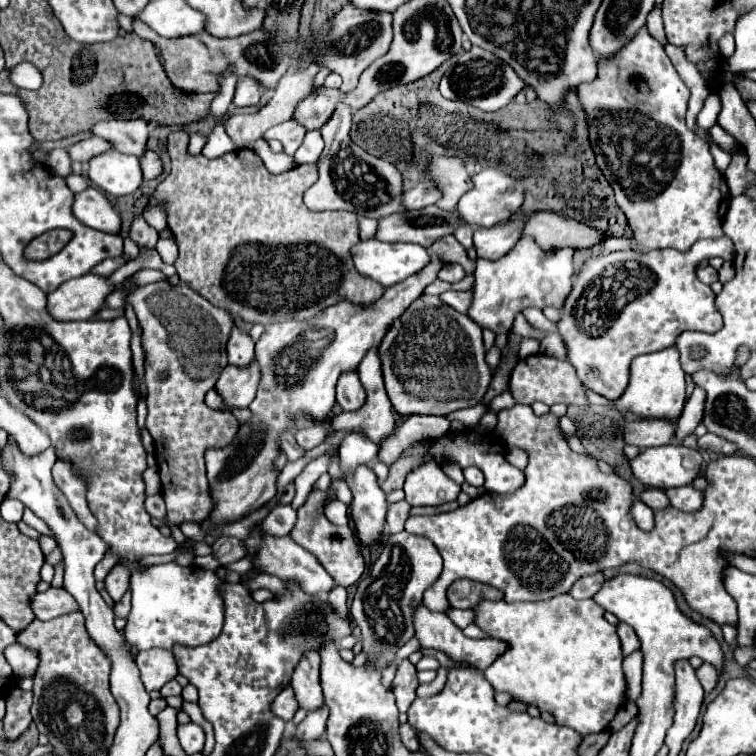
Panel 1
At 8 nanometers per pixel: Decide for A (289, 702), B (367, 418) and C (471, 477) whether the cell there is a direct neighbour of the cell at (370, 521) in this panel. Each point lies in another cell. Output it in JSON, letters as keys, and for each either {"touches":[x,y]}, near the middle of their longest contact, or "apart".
{"A":"apart","B":"apart","C":"apart"}

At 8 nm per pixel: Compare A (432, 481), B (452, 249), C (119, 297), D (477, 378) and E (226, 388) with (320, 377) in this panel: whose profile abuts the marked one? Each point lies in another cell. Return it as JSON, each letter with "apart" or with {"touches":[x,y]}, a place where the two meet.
{"A":"apart","B":{"touches":[438,256]},"C":{"touches":[207,472]},"D":{"touches":[399,316]},"E":{"touches":[258,381]}}

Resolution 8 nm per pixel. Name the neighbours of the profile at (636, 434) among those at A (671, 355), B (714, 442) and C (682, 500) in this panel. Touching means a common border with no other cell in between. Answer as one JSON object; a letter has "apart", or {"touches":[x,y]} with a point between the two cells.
{"A":{"touches":[659,419]},"B":"apart","C":"apart"}

